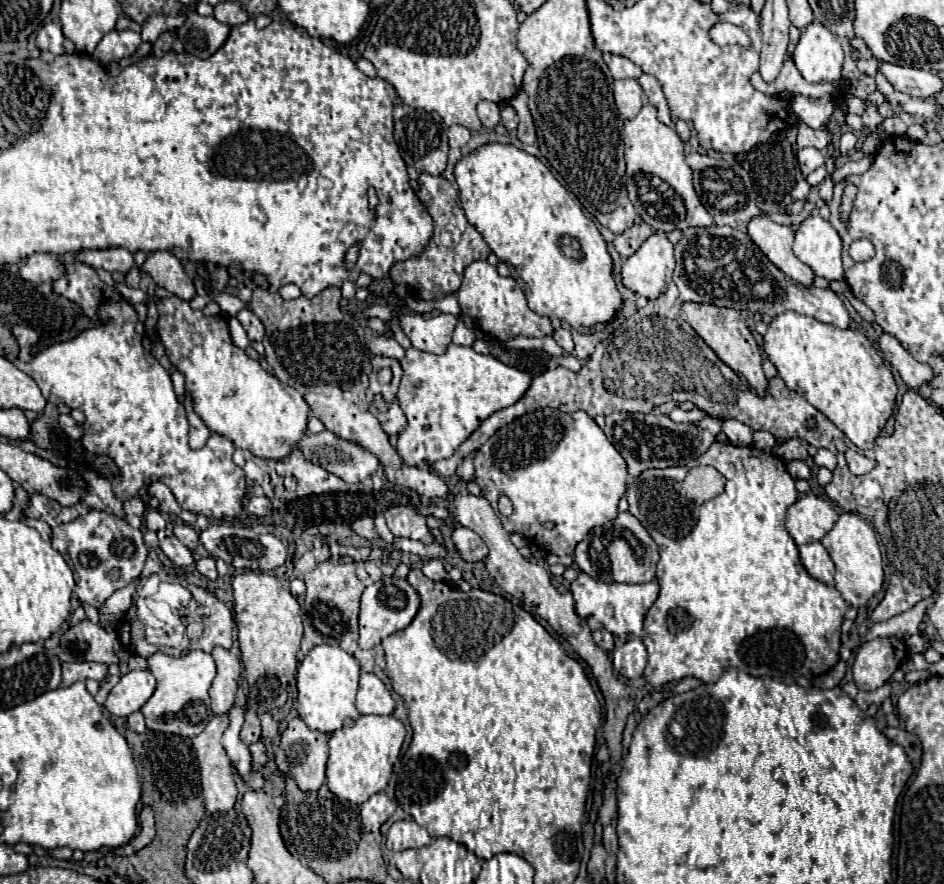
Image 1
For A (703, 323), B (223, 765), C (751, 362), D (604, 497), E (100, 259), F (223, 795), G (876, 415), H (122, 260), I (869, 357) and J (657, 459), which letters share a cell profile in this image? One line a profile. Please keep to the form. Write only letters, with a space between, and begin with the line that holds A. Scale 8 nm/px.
A C
B F
D
E H
G I
J

